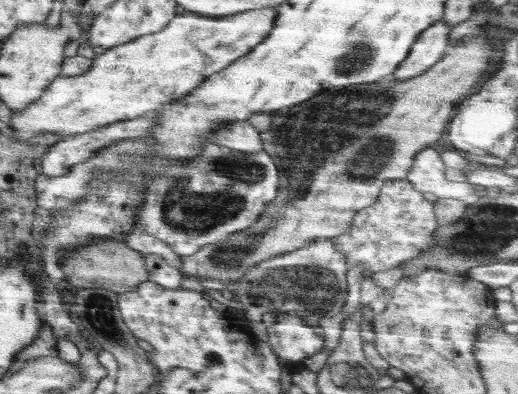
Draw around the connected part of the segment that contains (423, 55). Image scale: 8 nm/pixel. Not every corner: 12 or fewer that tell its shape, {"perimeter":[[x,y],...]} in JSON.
{"perimeter":[[438,20],[420,33],[390,77],[424,74],[446,53],[448,24]]}

